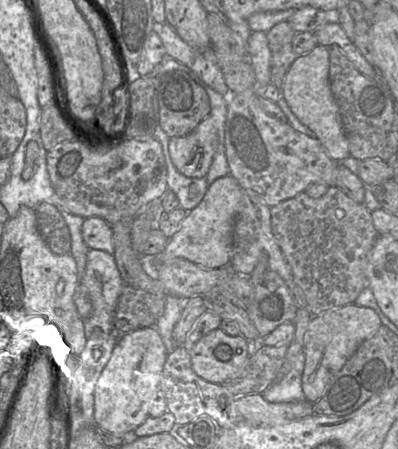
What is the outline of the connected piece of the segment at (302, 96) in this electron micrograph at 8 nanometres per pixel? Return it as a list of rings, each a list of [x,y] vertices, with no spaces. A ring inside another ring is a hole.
[[[318,44],[309,53],[299,55],[290,66],[280,90],[292,112],[314,132],[331,159],[341,162],[350,156],[348,139],[330,88],[328,47]]]

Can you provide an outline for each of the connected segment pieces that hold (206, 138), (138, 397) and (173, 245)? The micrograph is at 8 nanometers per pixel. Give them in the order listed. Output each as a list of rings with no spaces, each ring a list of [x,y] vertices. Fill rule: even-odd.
[[[208,116],[189,134],[170,137],[168,149],[176,169],[186,177],[206,177],[218,148],[213,118]]]
[[[155,327],[133,331],[119,338],[94,391],[95,425],[116,433],[134,433],[150,416],[153,398],[160,389],[168,352]]]
[[[231,175],[215,180],[209,185],[201,202],[187,213],[180,229],[167,243],[165,250],[153,257],[152,262],[169,261],[180,258],[202,268],[217,269],[230,264],[232,257],[233,222],[240,210],[242,188]]]

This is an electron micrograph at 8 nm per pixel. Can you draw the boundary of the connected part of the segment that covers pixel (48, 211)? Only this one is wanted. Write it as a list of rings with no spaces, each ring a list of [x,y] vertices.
[[[41,202],[35,207],[37,227],[43,240],[56,255],[71,254],[71,234],[59,210]]]

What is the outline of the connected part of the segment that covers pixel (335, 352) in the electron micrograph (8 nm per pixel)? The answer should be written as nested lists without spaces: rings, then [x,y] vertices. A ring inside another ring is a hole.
[[[354,304],[331,309],[312,317],[304,336],[305,365],[302,390],[307,402],[314,404],[323,396],[327,386],[353,355],[358,346],[382,326],[378,315],[370,308]]]

